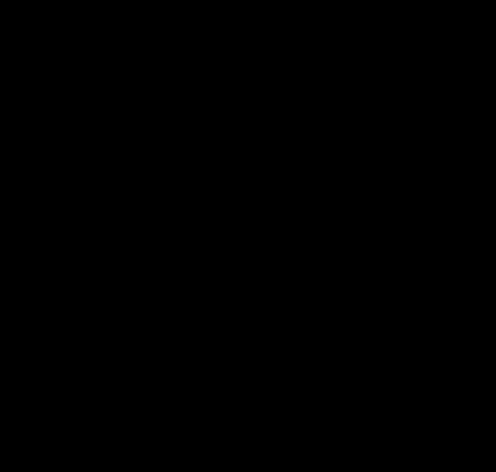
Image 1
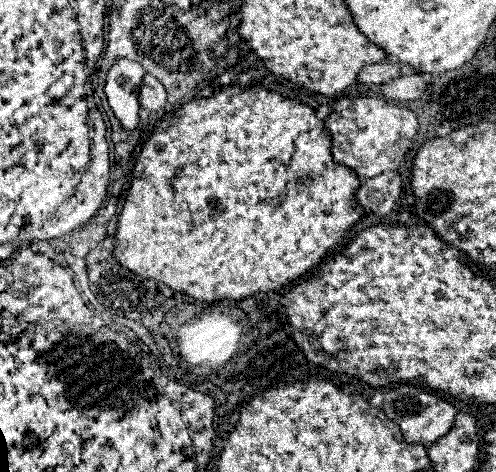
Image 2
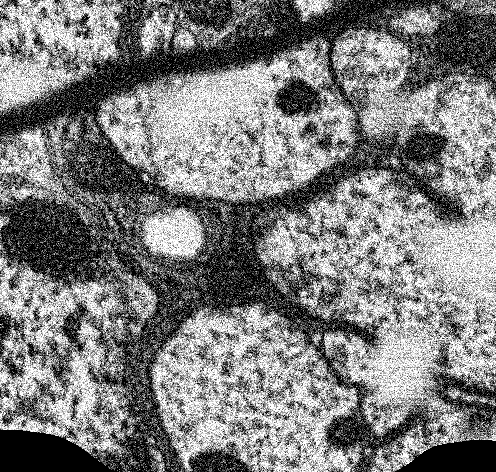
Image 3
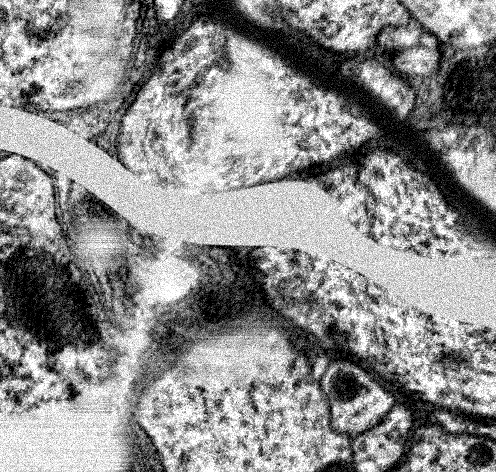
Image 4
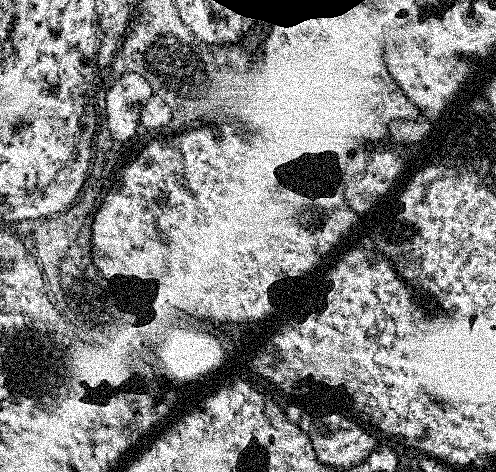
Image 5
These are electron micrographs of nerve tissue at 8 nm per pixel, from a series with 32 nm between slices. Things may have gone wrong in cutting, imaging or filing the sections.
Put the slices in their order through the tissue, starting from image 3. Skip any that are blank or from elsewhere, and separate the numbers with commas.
3, 5, 4, 2

